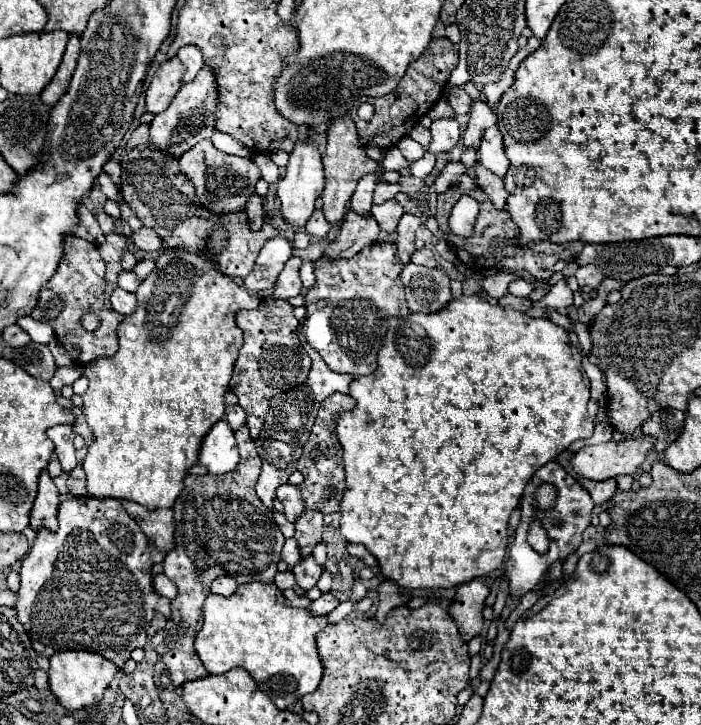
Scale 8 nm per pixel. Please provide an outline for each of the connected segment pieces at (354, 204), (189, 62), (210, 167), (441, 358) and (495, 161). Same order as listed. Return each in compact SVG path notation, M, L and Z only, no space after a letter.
M370 173L358 183L358 187L356 187L356 191L350 199L350 207L354 211L358 211L360 217L368 217L372 213L370 209L372 209L372 191L374 191L374 187L376 187L376 173Z
M194 45L182 47L182 49L178 51L178 59L180 59L180 61L184 63L184 67L186 67L186 73L182 75L182 83L192 81L192 79L198 75L198 71L204 67L202 53L200 53L198 47L194 47Z
M204 139L202 143L194 145L190 151L186 151L180 159L180 173L184 173L192 185L196 187L196 197L198 203L212 211L212 213L238 213L246 209L248 199L254 195L254 187L258 183L260 169L256 167L256 163L252 159L246 157L236 157L236 155L226 155L222 151L218 151L210 139Z
M462 295L460 299L452 299L452 303L438 313L410 313L406 319L388 319L386 341L378 353L378 369L368 377L354 379L350 383L350 397L356 399L356 407L338 417L336 429L344 449L346 471L346 497L340 505L340 533L350 543L362 543L378 559L382 575L404 589L450 589L476 577L486 577L502 567L508 547L508 517L518 505L524 485L530 481L536 469L552 461L576 439L592 437L594 431L594 421L590 421L588 413L590 387L584 383L582 355L570 343L570 335L548 319L534 319L526 313L514 311L512 307L492 307L478 295Z
M496 125L488 127L486 133L484 133L484 139L482 139L482 145L478 149L478 159L480 163L496 173L498 177L504 177L506 171L508 171L508 157L504 153L504 141L502 141L502 133Z

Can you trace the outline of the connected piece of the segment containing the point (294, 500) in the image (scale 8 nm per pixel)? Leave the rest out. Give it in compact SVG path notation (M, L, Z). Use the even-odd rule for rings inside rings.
M286 483L284 487L278 487L276 493L278 493L278 499L280 499L282 505L284 505L284 515L286 515L286 519L288 519L290 523L294 523L294 521L304 513L304 509L306 509L304 499L302 499L302 495L300 495L300 489L298 489L296 485Z

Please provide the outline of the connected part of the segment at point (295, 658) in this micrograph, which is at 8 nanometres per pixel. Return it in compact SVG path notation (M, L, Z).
M246 583L238 585L238 589L230 597L210 595L202 607L204 623L196 635L196 653L204 663L210 675L222 675L234 667L242 667L250 673L250 677L258 683L258 687L270 695L278 709L290 709L300 697L318 689L324 667L318 659L316 635L326 627L326 617L312 617L308 609L294 609L284 605L284 593L274 585L264 583Z

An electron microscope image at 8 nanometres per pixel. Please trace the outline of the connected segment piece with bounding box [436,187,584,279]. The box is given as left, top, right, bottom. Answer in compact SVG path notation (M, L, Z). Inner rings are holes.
M474 187L470 191L454 191L454 189L448 189L446 193L442 193L438 197L436 219L442 225L442 229L448 227L450 209L456 205L456 201L460 199L460 195L464 195L464 193L472 195L480 203L480 213L476 217L474 231L472 231L472 235L468 239L462 239L462 237L456 237L456 235L448 235L448 239L454 243L456 253L458 253L458 259L462 263L470 263L470 267L474 267L476 271L488 271L488 269L500 265L500 267L510 267L510 269L526 269L526 271L530 271L538 279L550 279L552 277L552 267L554 267L556 261L572 263L578 257L578 253L582 251L582 247L584 247L584 243L580 243L580 241L572 241L572 243L566 243L566 245L554 245L554 243L546 243L546 241L518 245L518 243L510 241L510 239L514 239L512 225L510 225L512 223L510 215L506 211L494 209L492 201L488 199L488 195L480 187Z

